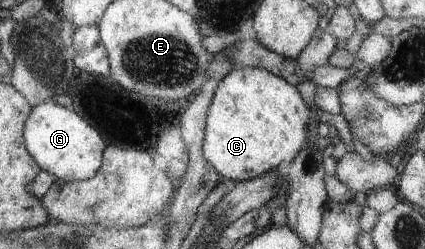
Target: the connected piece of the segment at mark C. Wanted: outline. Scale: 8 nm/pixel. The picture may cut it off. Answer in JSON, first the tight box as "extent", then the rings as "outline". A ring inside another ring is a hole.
{"extent":[203,67,311,182],"outline":[[[235,67],[219,83],[207,109],[203,157],[226,180],[242,182],[255,179],[266,171],[277,169],[284,161],[291,163],[303,151],[311,137],[310,119],[310,107],[301,99],[296,86],[286,78],[255,67]]]}

